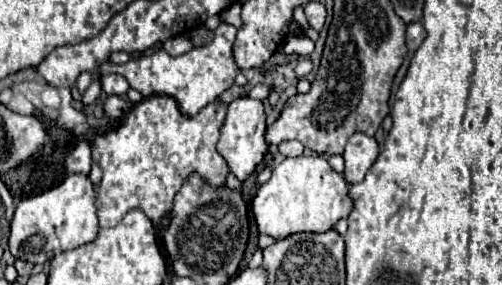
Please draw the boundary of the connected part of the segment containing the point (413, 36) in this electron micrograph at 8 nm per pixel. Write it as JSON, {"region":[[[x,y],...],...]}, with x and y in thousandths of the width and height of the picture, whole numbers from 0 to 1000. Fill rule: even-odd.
{"region":[[[841,74],[817,81],[813,102],[809,102],[809,151],[813,151],[813,172],[825,186],[825,179],[841,158],[841,144],[849,137],[849,123],[853,123],[853,116],[849,116]]]}

